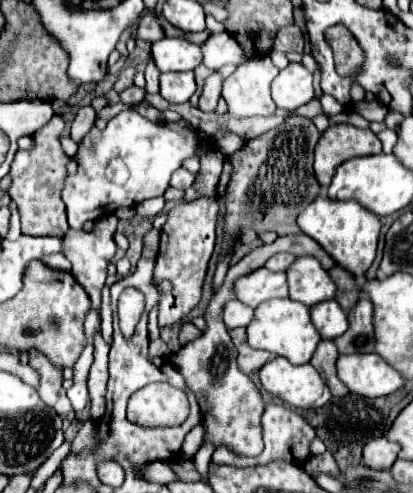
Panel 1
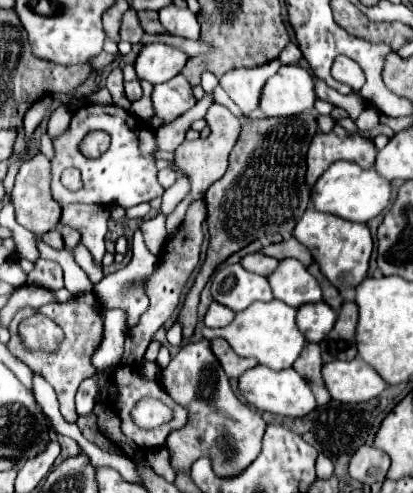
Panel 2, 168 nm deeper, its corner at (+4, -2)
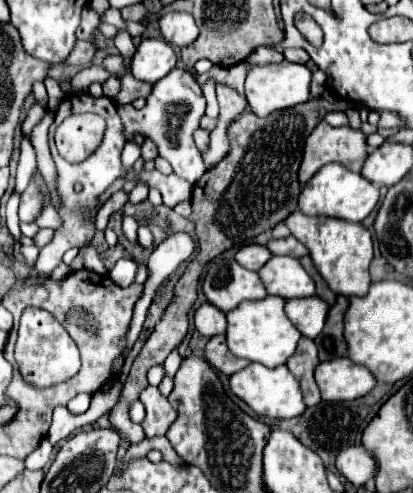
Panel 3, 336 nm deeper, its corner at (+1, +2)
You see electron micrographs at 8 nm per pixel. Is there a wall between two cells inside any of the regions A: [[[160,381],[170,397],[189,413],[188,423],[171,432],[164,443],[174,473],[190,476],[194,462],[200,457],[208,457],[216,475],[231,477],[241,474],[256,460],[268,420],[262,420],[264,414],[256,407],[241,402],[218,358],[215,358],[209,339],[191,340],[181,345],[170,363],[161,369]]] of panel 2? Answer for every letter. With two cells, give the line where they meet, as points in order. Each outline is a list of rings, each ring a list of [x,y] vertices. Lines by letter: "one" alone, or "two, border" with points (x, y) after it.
A: one

